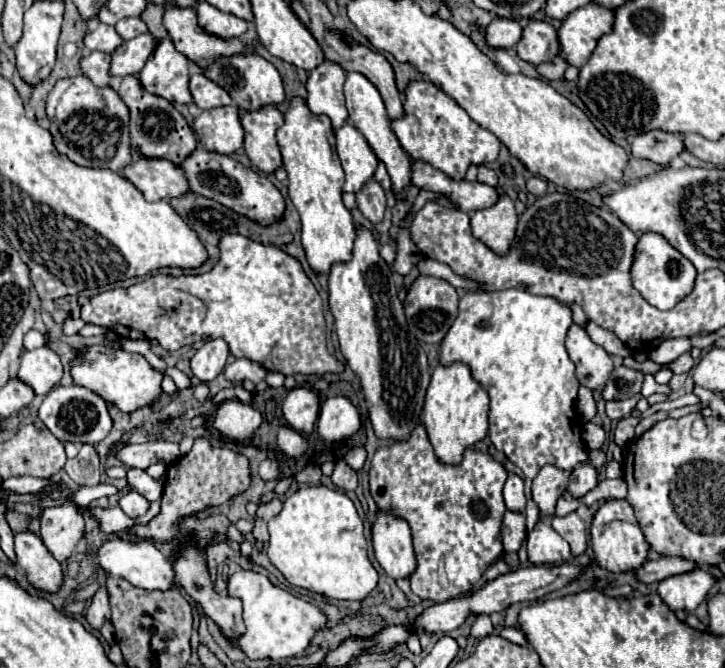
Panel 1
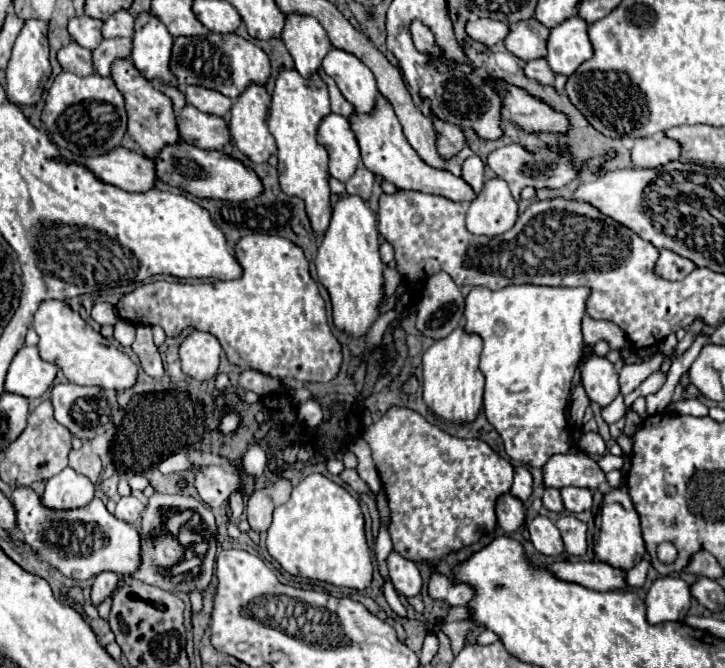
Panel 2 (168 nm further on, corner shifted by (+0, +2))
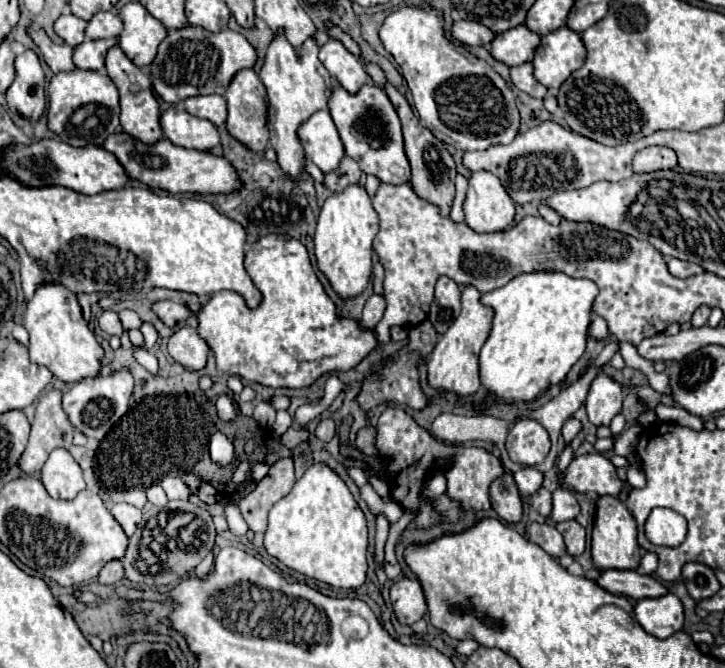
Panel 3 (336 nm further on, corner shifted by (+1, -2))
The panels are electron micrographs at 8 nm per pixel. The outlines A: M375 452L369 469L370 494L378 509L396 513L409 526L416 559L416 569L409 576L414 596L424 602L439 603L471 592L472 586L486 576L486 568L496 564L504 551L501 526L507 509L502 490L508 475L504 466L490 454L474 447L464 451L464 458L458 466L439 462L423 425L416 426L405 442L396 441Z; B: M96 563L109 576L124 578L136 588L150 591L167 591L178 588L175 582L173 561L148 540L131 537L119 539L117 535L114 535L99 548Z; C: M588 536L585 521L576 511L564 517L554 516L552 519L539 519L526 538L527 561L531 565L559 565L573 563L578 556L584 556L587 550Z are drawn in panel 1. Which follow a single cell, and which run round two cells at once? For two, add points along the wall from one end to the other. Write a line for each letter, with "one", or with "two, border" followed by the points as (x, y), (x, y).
A: one
B: one
C: two, border (550, 520), (551, 527), (568, 544), (574, 559)

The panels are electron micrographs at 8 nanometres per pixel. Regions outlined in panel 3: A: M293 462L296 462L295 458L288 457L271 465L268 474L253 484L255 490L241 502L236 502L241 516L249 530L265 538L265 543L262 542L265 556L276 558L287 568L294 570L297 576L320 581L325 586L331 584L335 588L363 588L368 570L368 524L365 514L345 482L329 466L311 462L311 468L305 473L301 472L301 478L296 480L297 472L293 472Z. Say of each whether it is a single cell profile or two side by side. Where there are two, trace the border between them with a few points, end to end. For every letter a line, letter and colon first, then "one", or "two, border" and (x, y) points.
A: two, border (296, 480), (292, 488), (270, 508), (267, 513), (267, 527), (262, 535)

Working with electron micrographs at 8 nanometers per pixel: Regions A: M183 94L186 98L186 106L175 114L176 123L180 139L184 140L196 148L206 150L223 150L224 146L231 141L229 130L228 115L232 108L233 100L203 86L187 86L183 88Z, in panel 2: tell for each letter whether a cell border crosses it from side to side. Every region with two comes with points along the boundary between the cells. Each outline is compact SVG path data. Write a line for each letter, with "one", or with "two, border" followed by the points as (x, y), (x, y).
A: two, border (187, 104), (190, 103), (206, 113), (226, 118)

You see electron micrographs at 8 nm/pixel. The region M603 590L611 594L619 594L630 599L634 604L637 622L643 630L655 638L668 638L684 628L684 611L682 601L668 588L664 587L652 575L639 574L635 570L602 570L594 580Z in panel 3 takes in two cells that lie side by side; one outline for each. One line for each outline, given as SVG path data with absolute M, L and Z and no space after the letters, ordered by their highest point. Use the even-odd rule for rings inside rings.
M602 570L594 582L606 592L625 596L633 603L645 598L659 598L668 591L652 575L639 574L635 570Z
M670 590L659 598L645 598L634 604L637 622L655 638L668 638L684 628L682 601Z

